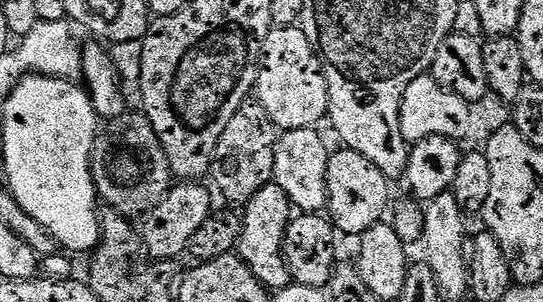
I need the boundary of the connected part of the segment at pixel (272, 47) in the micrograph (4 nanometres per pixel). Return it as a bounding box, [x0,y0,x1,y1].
[256,27,330,132]

